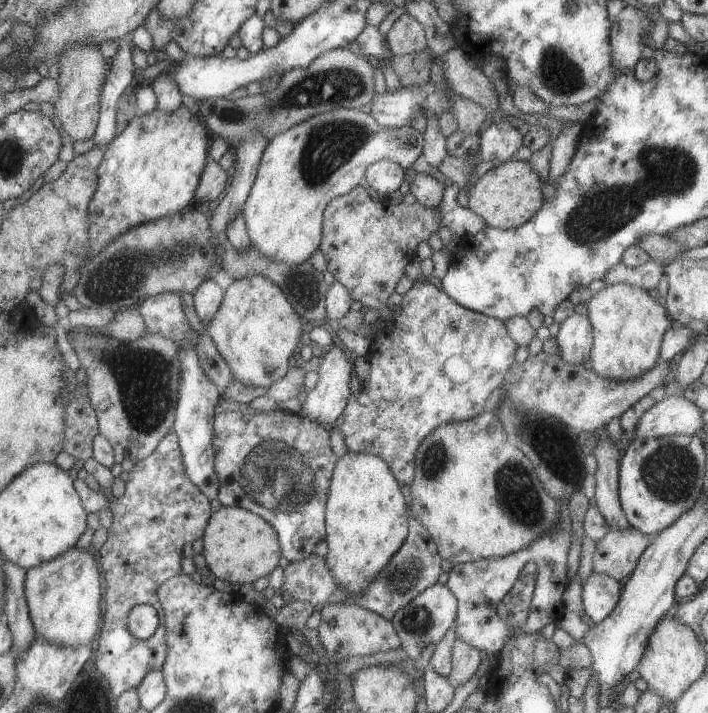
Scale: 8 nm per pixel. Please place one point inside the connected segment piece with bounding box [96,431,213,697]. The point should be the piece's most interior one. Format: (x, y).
(161, 510)

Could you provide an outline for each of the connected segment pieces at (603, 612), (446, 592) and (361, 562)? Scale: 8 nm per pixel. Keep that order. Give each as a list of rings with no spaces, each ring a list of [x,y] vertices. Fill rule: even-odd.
[[[593,571],[583,584],[584,609],[582,614],[595,624],[602,622],[618,605],[622,590],[623,582]]]
[[[437,583],[426,588],[404,608],[400,608],[391,619],[396,634],[400,638],[401,647],[414,662],[414,666],[420,670],[420,674],[425,674],[426,666],[430,665],[430,658],[432,658],[436,646],[456,621],[457,604],[457,599],[447,586]]]
[[[348,451],[337,460],[325,514],[328,544],[325,560],[333,581],[344,592],[354,596],[366,592],[408,537],[412,517],[401,486],[378,456]]]

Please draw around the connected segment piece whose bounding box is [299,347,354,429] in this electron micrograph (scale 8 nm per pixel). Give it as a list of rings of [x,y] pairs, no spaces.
[[[328,348],[325,349],[325,353],[322,357],[322,364],[318,369],[318,383],[314,389],[308,392],[308,396],[302,404],[302,410],[299,412],[300,416],[306,416],[314,422],[323,427],[331,429],[336,420],[340,418],[342,412],[348,405],[350,399],[350,378],[352,378],[353,372],[353,355],[345,348]]]

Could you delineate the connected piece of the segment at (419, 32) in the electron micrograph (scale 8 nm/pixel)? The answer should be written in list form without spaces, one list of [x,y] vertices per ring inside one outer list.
[[[408,13],[394,22],[387,35],[393,55],[403,56],[428,49],[424,26]]]

